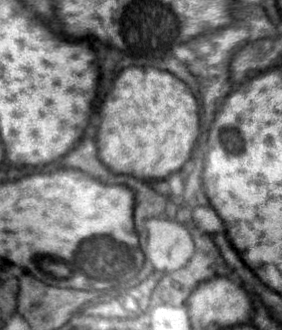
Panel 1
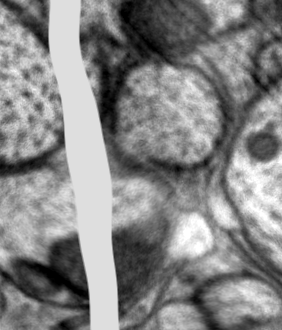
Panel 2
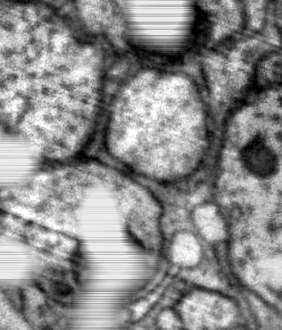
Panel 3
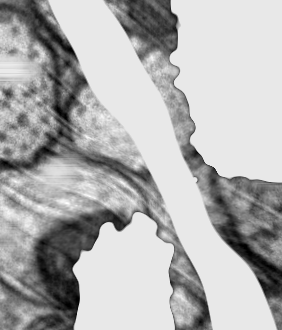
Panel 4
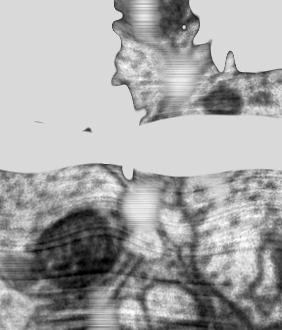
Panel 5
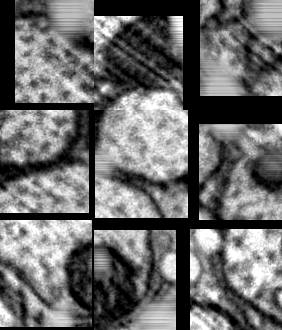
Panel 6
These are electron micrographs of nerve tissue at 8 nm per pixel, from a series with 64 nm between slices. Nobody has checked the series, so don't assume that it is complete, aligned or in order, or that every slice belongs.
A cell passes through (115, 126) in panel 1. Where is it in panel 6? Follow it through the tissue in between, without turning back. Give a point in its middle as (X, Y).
(151, 128)

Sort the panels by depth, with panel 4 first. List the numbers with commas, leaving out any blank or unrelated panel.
4, 6, 3, 5, 2, 1

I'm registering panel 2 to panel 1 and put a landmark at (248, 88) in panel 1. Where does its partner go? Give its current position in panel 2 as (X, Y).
(276, 94)

